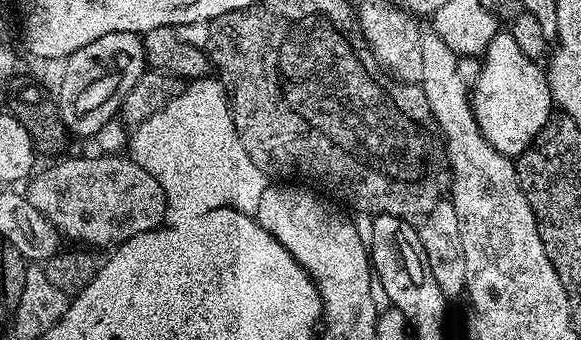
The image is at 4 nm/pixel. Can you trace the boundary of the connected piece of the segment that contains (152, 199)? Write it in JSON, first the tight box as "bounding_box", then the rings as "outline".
{"bounding_box":[27,155,167,249],"outline":[[[122,155],[65,159],[51,164],[46,171],[38,170],[27,183],[29,203],[39,209],[66,240],[74,239],[77,242],[74,244],[89,249],[115,249],[131,237],[158,230],[167,219],[163,185],[132,157]]]}

